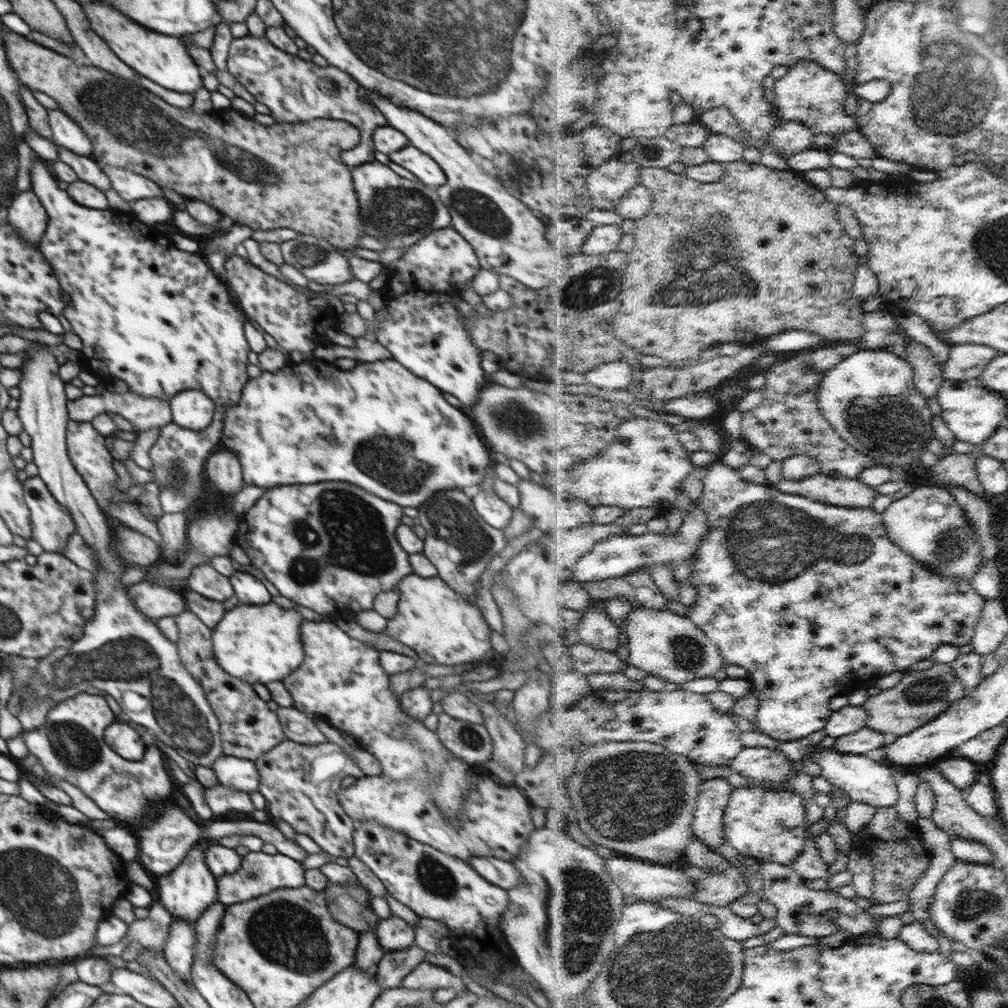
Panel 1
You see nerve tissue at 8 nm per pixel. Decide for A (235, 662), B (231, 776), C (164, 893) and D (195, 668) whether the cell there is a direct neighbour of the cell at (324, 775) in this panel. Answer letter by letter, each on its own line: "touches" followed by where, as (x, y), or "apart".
A: apart
B: touches (257, 772)
C: apart
D: touches (270, 749)

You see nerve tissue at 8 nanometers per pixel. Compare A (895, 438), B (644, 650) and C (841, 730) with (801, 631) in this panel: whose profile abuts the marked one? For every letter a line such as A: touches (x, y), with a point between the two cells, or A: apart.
A: apart
B: touches (710, 638)
C: touches (829, 721)

